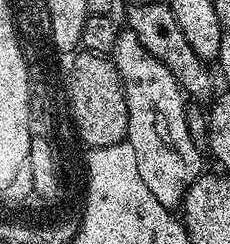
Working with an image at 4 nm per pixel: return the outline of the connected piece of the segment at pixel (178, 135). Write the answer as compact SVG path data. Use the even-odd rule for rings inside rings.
M124 29L119 32L110 58L118 69L126 97L126 142L134 145L138 173L142 173L142 181L146 183L146 189L154 193L158 205L179 208L190 184L205 170L205 156L190 139L186 125L186 96L170 69L166 69L166 65L162 65L162 61L158 61L158 57L154 57L154 53L150 53L150 49L146 49L132 31Z

